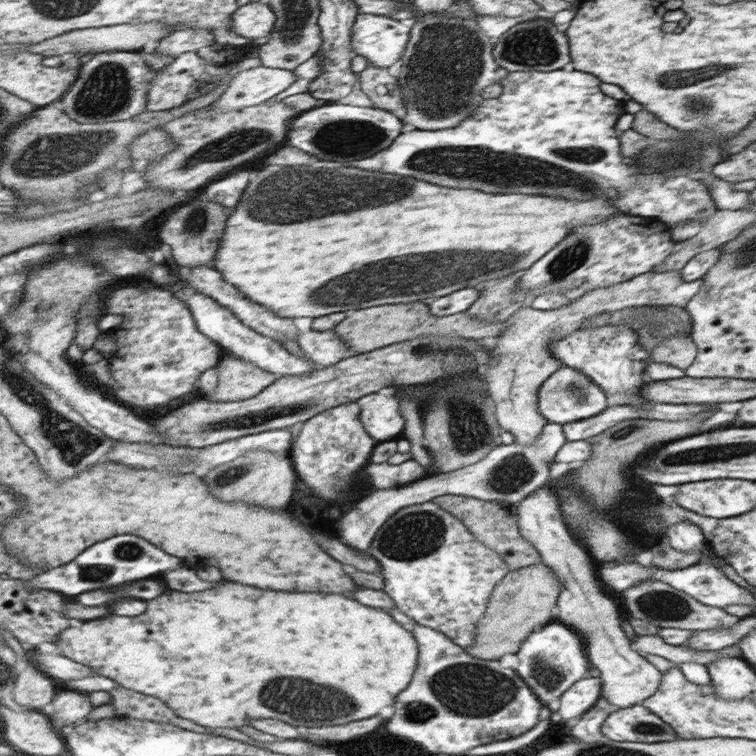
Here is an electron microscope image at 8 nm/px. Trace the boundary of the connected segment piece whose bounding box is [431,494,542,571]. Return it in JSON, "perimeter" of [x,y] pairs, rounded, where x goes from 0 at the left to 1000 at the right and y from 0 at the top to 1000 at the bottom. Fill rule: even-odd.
{"perimeter":[[[586,653],[577,656],[570,663],[579,667],[585,673],[595,676],[595,680],[614,692],[630,714],[656,729],[672,747],[672,754],[683,755],[717,742],[710,724],[690,706],[688,696],[685,696],[684,665],[635,661],[635,659],[606,656],[606,653]]]}

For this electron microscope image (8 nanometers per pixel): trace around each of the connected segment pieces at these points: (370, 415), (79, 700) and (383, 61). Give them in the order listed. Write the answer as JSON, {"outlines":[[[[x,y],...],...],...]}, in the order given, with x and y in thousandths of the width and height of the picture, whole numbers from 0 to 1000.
{"outlines":[[[[492,520],[476,526],[479,562],[495,581],[519,582],[534,566],[534,544],[526,524]]],[[[86,913],[75,919],[69,955],[81,971],[91,971],[98,964],[97,959],[111,952],[126,935],[119,917]]],[[[478,19],[467,33],[466,65],[484,75],[487,85],[513,90],[532,77],[532,67],[540,63],[544,36],[544,29],[520,25],[513,20]]]]}

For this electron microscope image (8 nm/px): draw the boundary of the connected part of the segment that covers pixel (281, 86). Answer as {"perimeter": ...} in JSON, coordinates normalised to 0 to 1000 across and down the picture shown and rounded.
{"perimeter":[[[344,86],[317,94],[299,123],[279,138],[280,146],[286,146],[286,151],[296,151],[341,140],[378,119],[389,110],[389,104],[394,104],[390,95],[376,90],[354,90]]]}

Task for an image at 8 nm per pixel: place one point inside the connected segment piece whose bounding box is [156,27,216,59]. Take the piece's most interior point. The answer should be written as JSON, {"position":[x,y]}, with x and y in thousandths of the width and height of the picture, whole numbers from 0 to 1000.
{"position":[249,52]}

